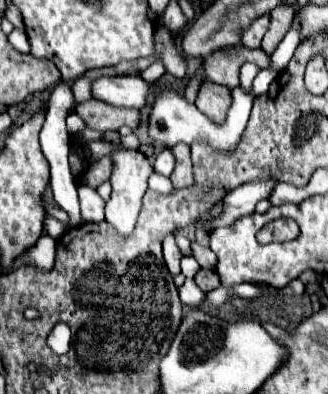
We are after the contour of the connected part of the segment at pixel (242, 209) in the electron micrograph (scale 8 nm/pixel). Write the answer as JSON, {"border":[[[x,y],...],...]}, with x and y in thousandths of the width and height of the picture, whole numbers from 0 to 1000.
{"border":[[[805,454],[805,459],[768,459],[768,464],[744,464],[744,470],[720,475],[677,505],[683,541],[652,561],[640,561],[628,571],[598,571],[598,576],[640,586],[665,571],[701,571],[738,546],[768,546],[780,515],[799,505],[817,505],[841,470],[848,470],[841,454]]]}

